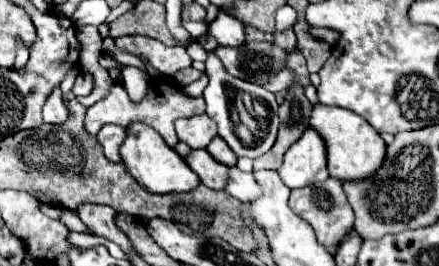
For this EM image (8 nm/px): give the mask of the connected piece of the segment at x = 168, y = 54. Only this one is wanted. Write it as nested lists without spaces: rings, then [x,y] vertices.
[[[116,37],[114,39],[116,47],[122,51],[128,51],[136,57],[144,57],[156,71],[164,73],[164,75],[174,75],[180,69],[186,69],[192,65],[190,55],[186,53],[186,47],[168,47],[156,39],[150,37]]]

